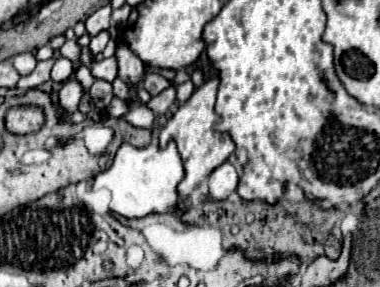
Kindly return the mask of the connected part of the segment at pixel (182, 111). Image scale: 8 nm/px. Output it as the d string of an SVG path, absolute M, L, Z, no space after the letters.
M211 77L205 81L177 111L175 115L163 125L159 133L159 145L163 141L167 143L169 139L175 141L183 167L185 167L185 179L177 185L177 195L179 197L189 197L191 191L195 191L207 177L209 173L219 167L227 157L233 153L233 141L227 133L221 133L215 127L215 95L217 95L217 77Z

